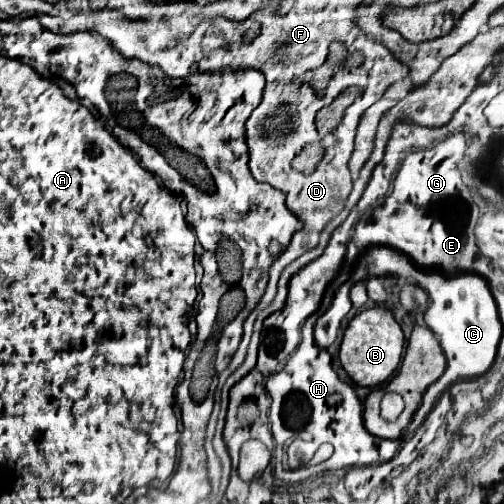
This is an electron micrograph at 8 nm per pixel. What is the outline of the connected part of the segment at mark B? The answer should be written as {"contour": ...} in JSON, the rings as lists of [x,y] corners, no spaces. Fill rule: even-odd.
{"contour":[[[374,306],[356,314],[346,326],[342,346],[340,346],[340,362],[356,384],[378,386],[386,382],[398,368],[402,348],[404,348],[404,332],[400,324],[394,320],[390,310]]]}

